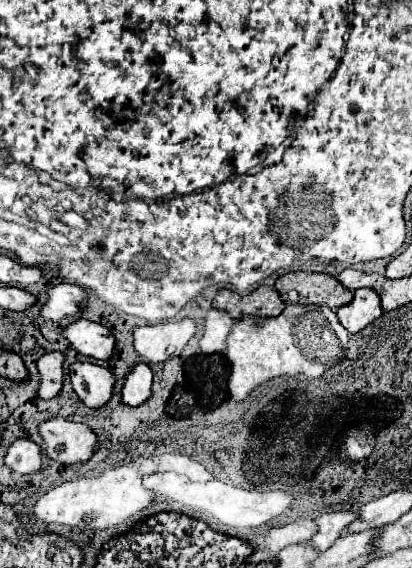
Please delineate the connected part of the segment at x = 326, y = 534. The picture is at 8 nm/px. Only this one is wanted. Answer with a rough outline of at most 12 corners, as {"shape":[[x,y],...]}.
{"shape":[[355,513],[319,515],[317,533],[309,539],[313,549],[325,551],[345,533]]}

